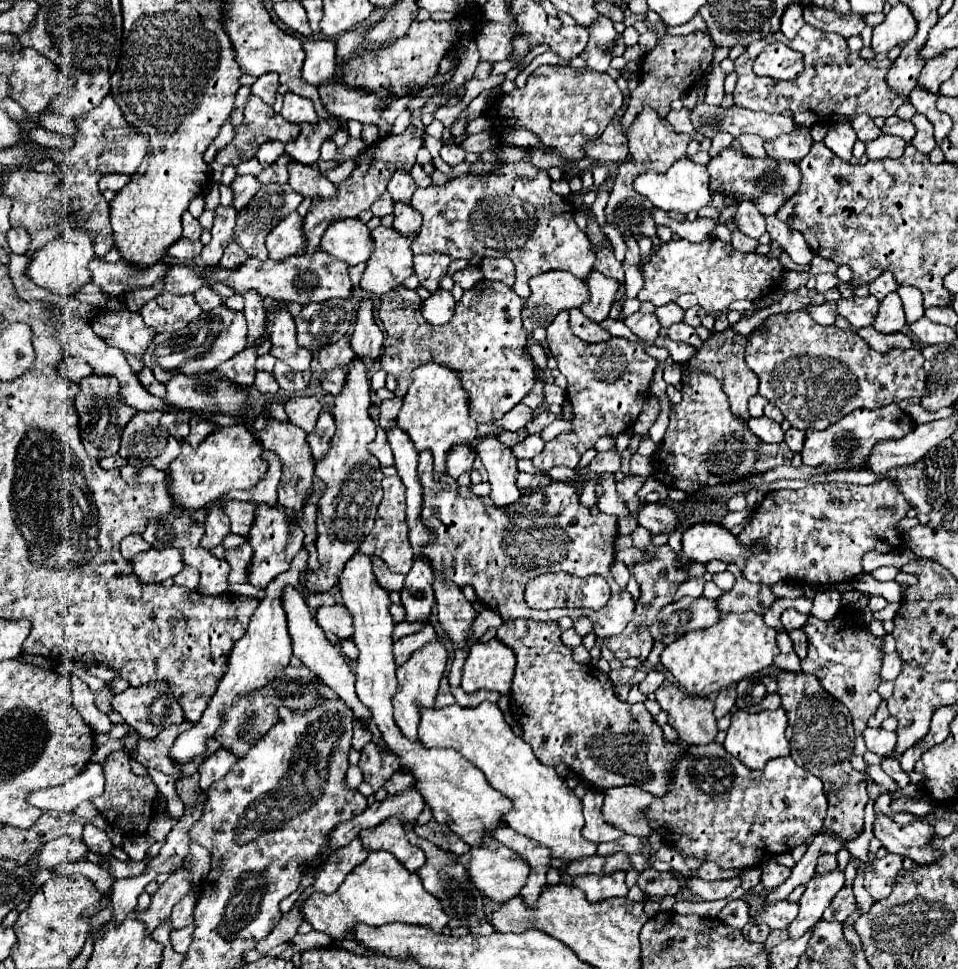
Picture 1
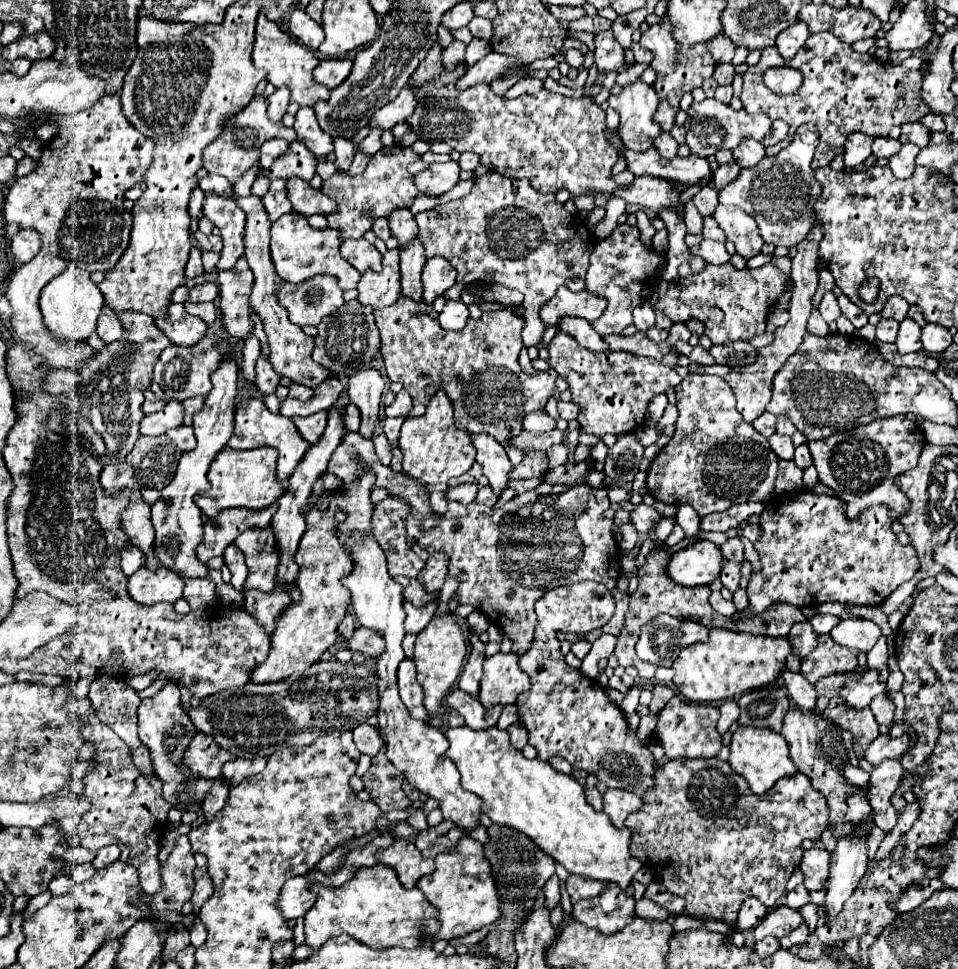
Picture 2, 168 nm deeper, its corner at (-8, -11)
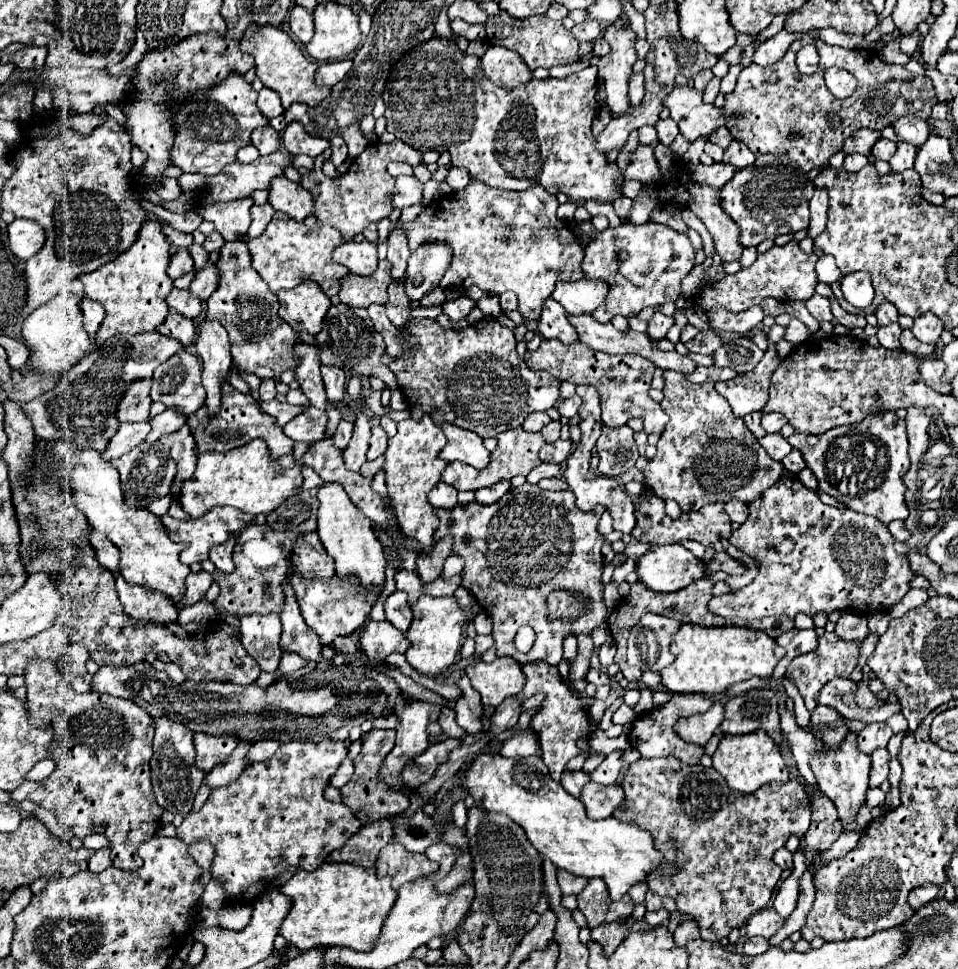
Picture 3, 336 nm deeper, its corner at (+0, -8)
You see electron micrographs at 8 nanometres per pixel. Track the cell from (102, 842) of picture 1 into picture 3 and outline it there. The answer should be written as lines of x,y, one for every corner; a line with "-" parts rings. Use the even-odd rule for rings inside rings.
105,846
105,848
101,848
101,850
97,850
95,852
95,856
89,860
89,870
91,872
95,872
95,874
99,874
99,872
103,872
103,870
107,870
111,866
111,852
109,852
109,848

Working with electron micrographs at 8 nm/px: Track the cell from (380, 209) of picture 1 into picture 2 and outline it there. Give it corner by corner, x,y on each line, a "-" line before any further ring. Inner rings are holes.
377,219
377,221
373,223
373,231
375,231
375,235
377,235
379,239
387,241
387,239
391,237
391,227
389,227
389,219

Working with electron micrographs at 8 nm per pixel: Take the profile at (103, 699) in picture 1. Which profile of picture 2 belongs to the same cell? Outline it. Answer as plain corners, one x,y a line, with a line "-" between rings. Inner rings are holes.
101,675
91,683
89,689
89,699
93,703
95,713
99,715
99,719
103,723
107,723
129,747
131,747
131,755
133,755
133,763
143,771
143,775
155,775
153,763
151,763
151,753
147,751
147,747
143,747
143,741
137,735
137,707
141,703
137,691
125,687
123,679
119,677
109,677
109,675

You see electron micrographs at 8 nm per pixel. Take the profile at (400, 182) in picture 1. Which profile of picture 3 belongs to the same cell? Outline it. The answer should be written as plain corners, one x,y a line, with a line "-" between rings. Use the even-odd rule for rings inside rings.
395,222
395,228
391,230
391,236
387,240
389,252
387,260
393,264
391,268
391,280
405,280
405,268
407,268
407,258
411,254
407,246
407,238
403,234
403,226

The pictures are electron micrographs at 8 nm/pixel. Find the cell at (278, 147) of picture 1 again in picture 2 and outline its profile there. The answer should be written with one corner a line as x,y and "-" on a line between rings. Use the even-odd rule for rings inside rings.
269,139
261,145
261,169
271,167
275,159
279,159
287,151
289,143
285,139

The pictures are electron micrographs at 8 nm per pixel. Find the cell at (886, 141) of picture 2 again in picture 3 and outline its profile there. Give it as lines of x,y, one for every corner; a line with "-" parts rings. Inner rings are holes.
881,138
881,140
875,144
875,148
873,148
873,156
879,158
879,160
883,160
883,162
889,162
891,156
895,154
895,148
897,148
895,142

